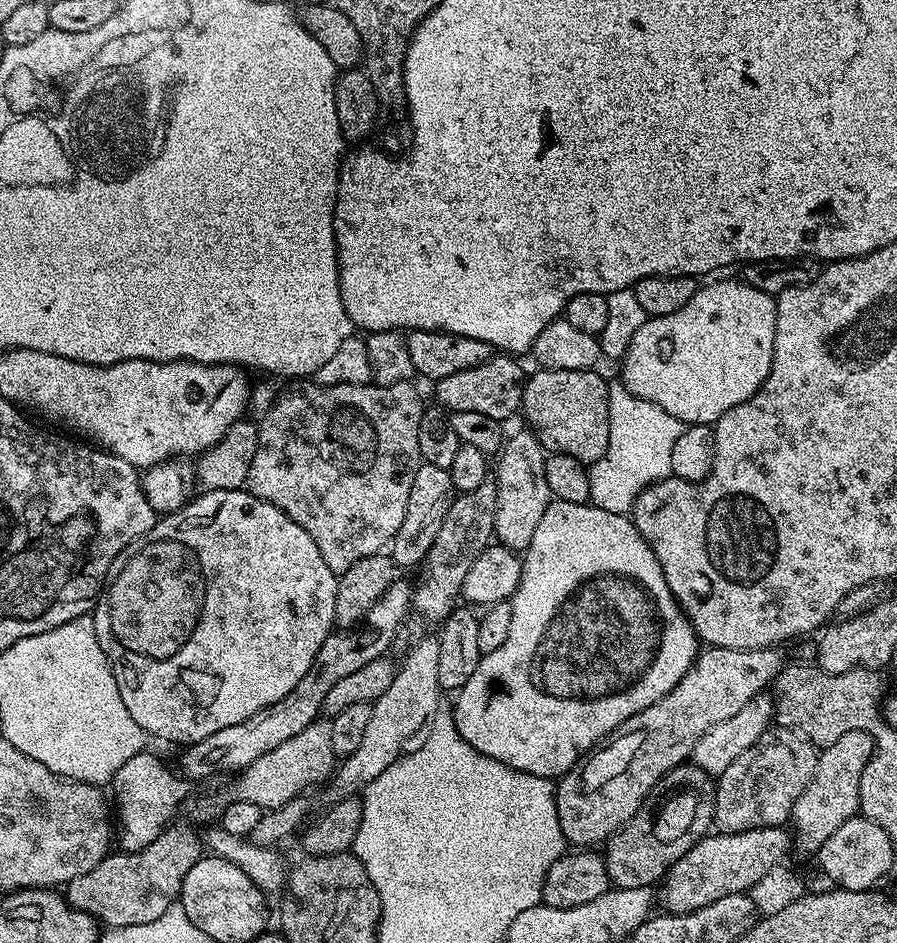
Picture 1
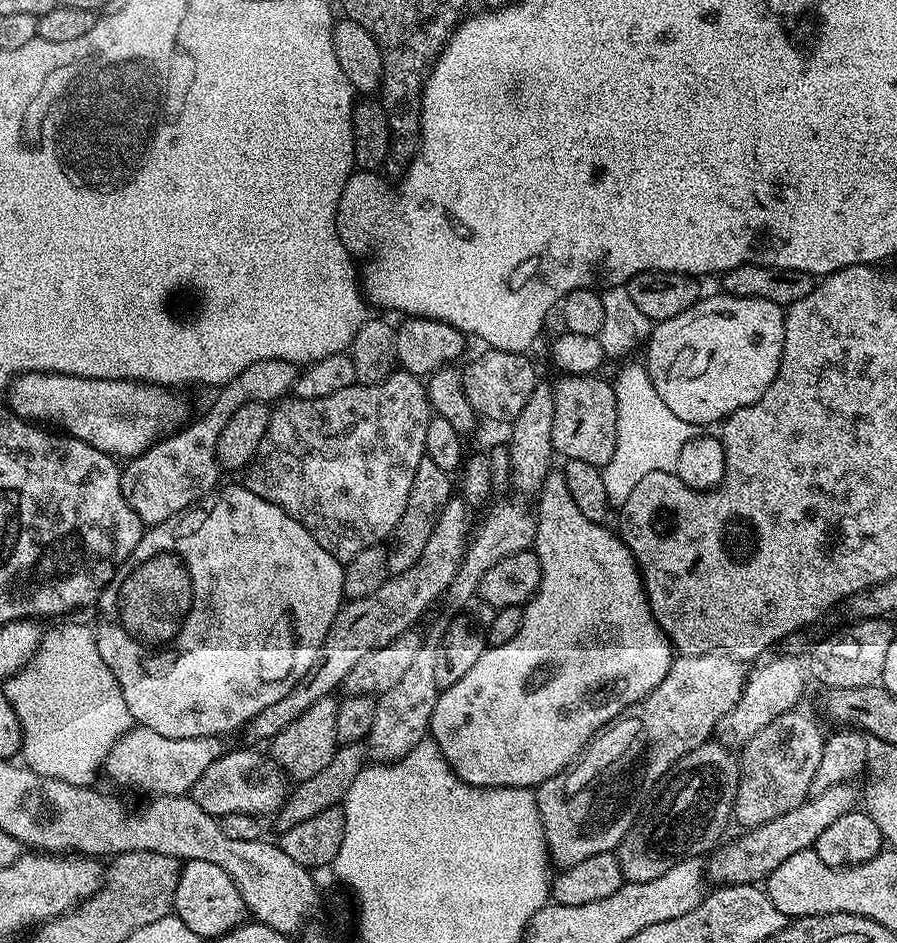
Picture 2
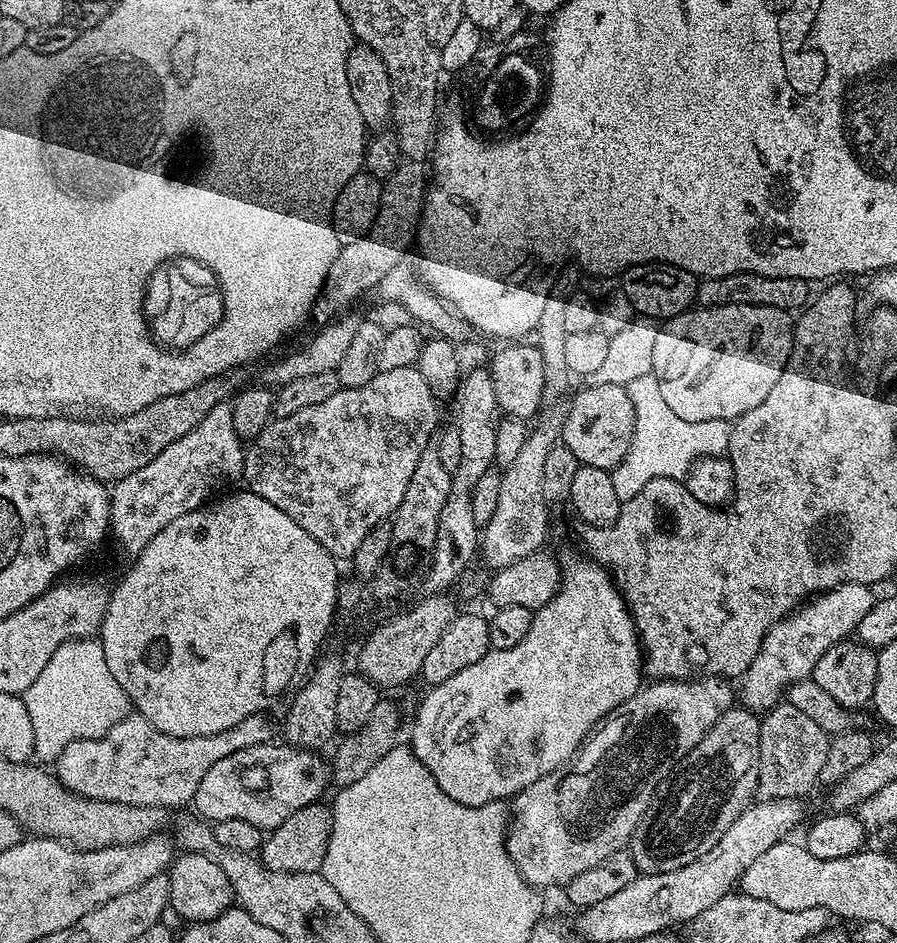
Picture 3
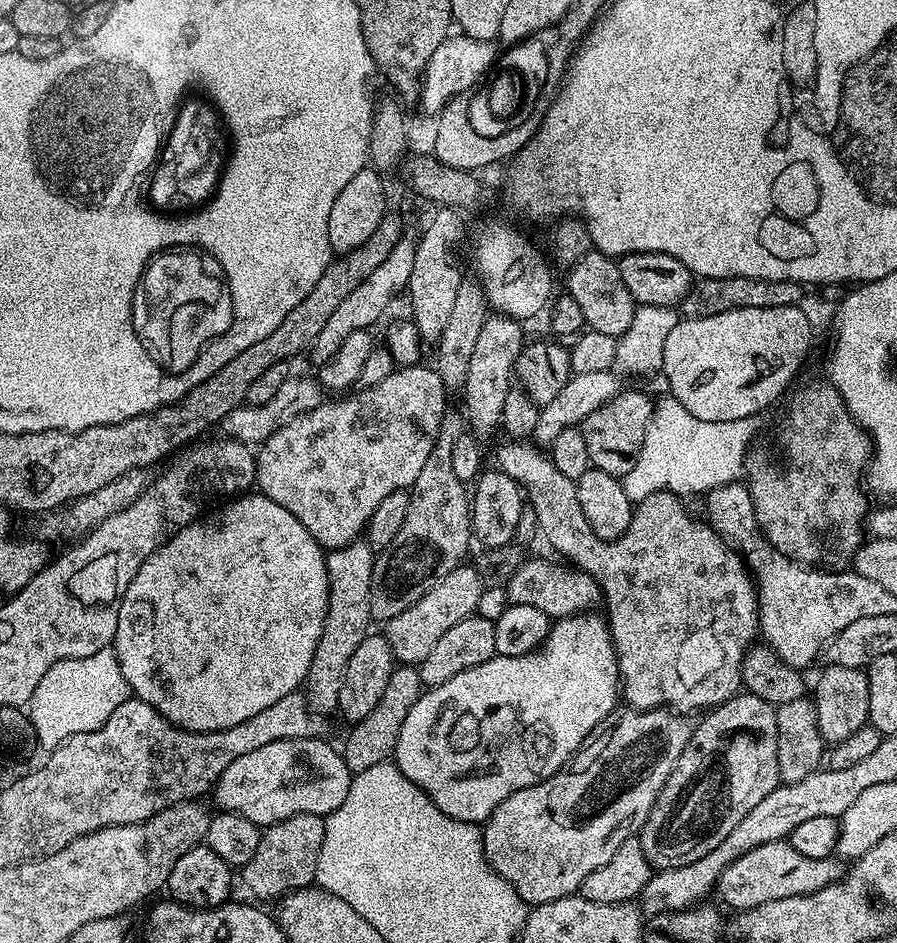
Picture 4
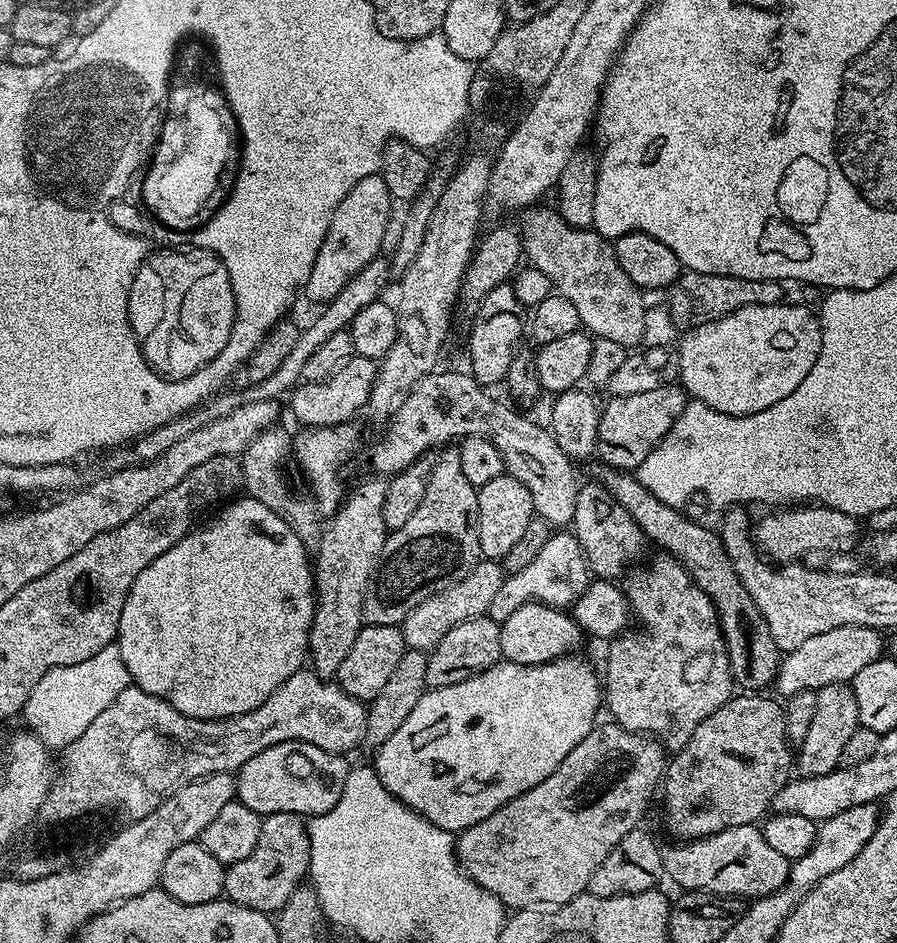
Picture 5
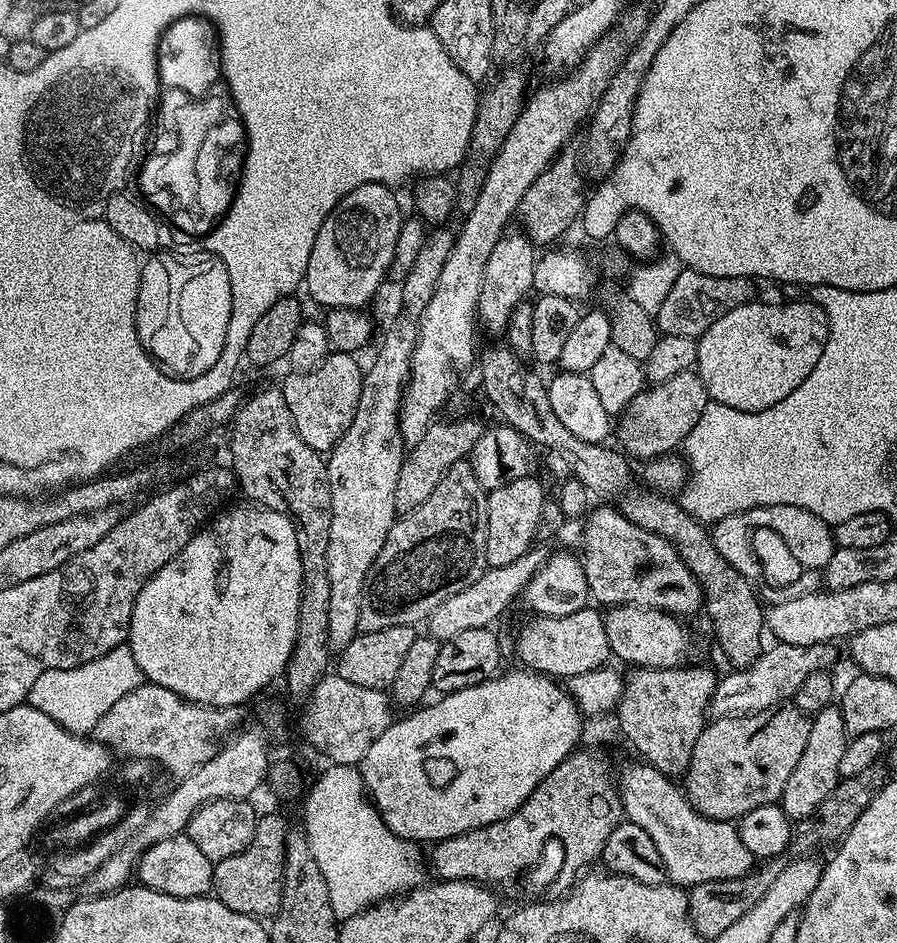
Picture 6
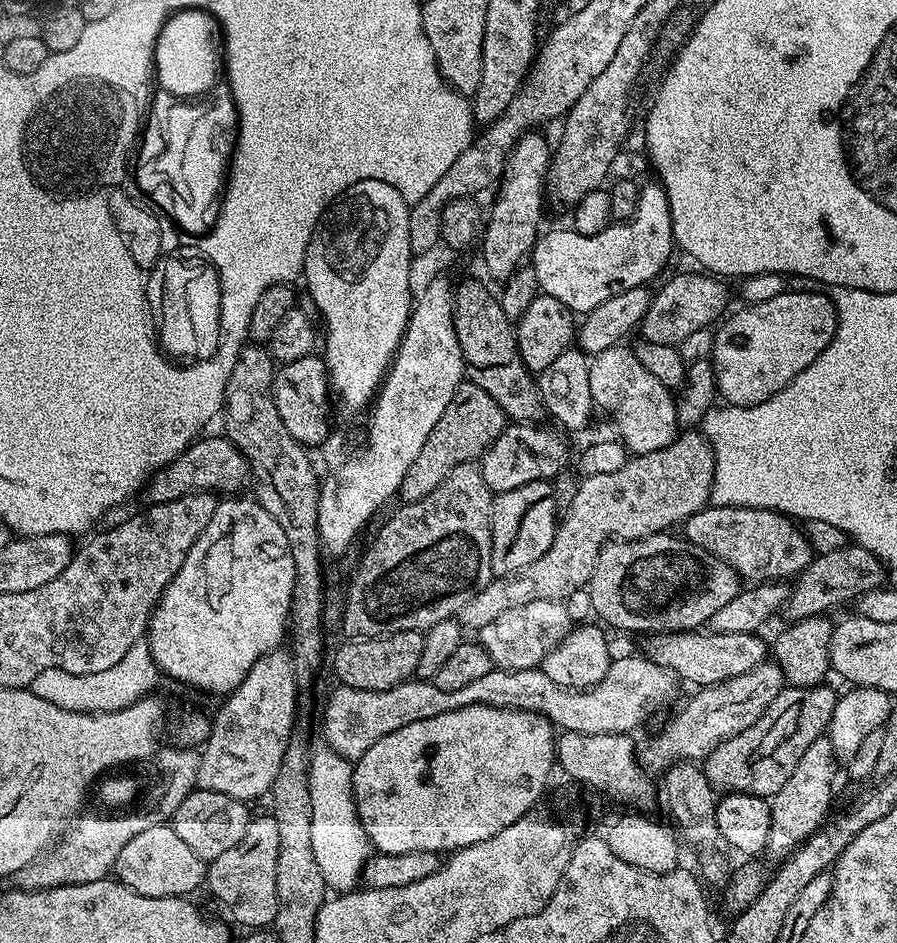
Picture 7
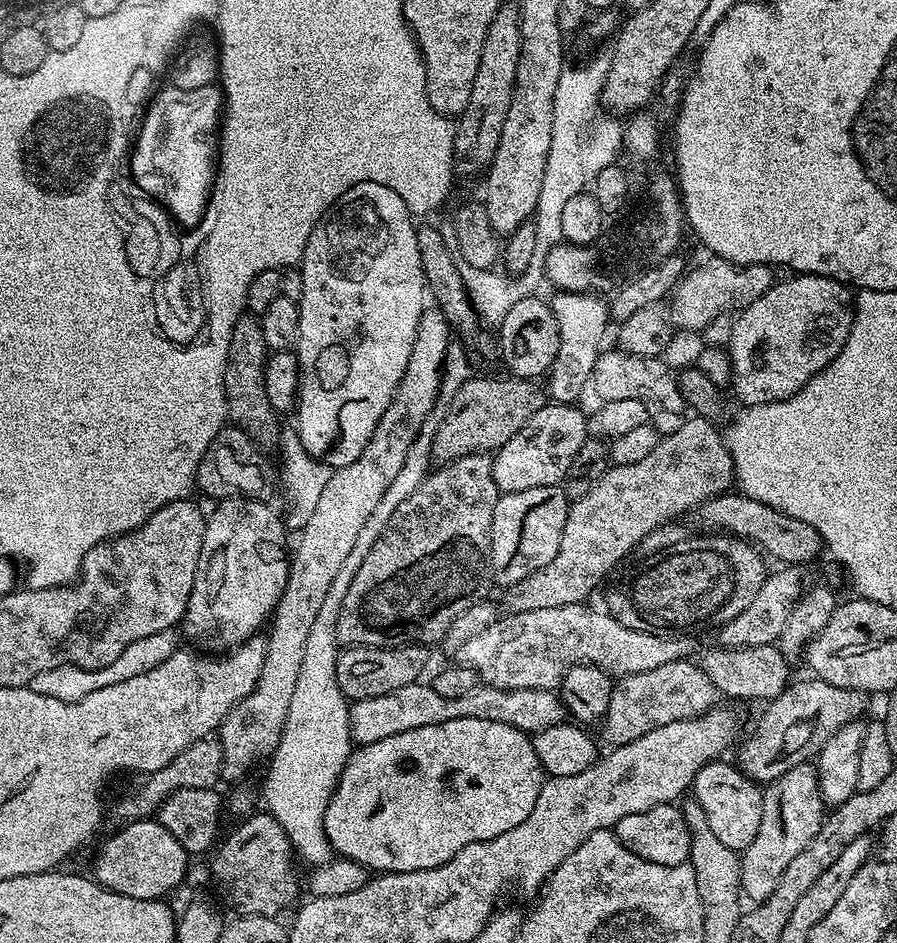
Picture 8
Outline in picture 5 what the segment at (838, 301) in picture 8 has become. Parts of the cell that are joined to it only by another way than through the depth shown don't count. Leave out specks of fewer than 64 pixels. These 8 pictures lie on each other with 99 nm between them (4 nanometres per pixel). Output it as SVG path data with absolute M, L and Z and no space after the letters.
M788 303L746 306L742 310L734 310L734 314L726 314L726 318L687 329L678 340L678 380L685 393L691 399L701 400L706 406L731 416L758 414L758 410L766 410L782 402L786 394L794 394L794 390L798 390L798 385L802 383L802 378L810 374L810 366L818 362L822 330L813 309L811 312L800 304Z

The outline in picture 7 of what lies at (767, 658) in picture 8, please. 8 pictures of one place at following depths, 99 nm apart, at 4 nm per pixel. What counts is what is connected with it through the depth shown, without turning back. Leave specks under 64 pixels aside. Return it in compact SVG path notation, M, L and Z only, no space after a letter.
M707 630L652 634L647 637L646 656L658 666L670 670L681 681L689 680L690 683L696 684L692 686L707 686L738 678L738 674L746 674L765 663L770 648L767 643L764 645L762 637L763 635L755 632L718 634Z

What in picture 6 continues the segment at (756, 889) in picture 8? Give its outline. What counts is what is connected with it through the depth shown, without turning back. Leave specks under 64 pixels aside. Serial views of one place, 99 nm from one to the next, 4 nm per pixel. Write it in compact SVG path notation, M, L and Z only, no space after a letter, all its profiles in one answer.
M829 706L811 717L810 738L806 738L806 750L802 750L802 758L798 758L798 766L794 766L794 774L786 782L783 794L778 801L788 819L799 822L814 814L818 802L834 790L834 786L842 779L838 765L842 762L842 753L849 742L848 731L844 728L844 719L839 707Z

